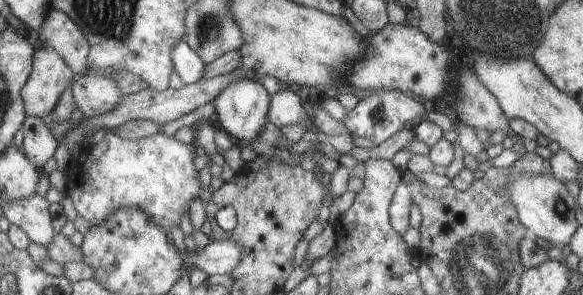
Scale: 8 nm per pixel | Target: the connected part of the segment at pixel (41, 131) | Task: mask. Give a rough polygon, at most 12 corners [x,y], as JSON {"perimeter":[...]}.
{"perimeter":[[27,116],[22,148],[41,169],[59,141],[40,116]]}

